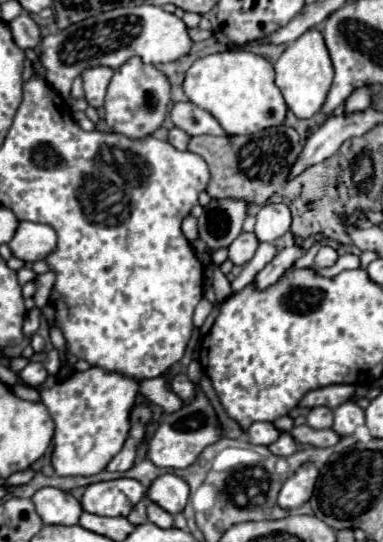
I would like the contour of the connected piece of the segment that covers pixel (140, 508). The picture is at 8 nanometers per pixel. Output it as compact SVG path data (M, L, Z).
M141 500L139 504L135 504L135 508L131 510L131 514L127 516L127 520L133 524L133 526L139 526L139 524L145 524L147 522L147 514L145 514L145 508L147 508L147 502Z

